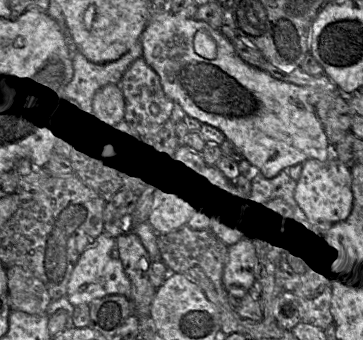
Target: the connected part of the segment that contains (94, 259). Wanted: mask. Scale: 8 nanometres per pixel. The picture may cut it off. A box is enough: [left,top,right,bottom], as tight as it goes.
[65,231,131,307]

